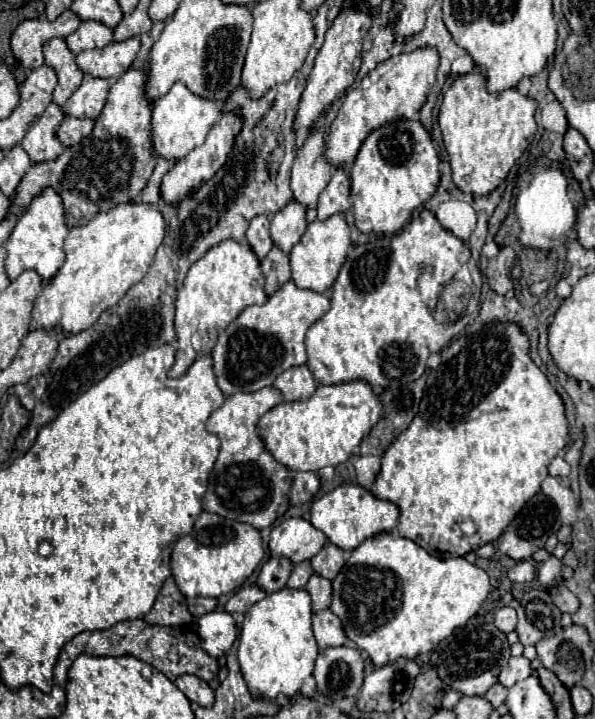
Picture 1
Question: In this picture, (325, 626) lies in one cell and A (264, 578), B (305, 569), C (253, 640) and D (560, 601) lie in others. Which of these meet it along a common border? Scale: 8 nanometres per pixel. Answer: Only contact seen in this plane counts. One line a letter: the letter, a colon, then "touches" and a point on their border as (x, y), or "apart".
A: apart
B: apart
C: touches (313, 632)
D: apart

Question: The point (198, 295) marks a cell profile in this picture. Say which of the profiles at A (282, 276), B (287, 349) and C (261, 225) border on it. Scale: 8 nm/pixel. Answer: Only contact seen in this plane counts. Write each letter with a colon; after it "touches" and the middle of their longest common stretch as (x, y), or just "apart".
A: touches (264, 278)
B: touches (235, 319)
C: touches (253, 250)

